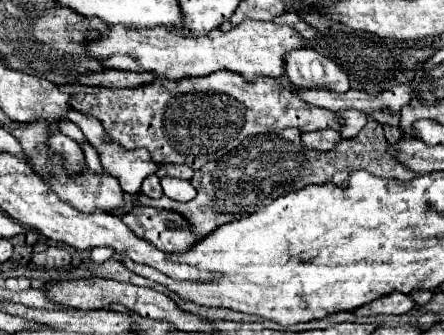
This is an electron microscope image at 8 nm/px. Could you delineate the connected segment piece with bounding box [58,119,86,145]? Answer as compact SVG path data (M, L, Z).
M62 119L62 121L58 121L58 125L60 125L62 133L64 133L64 135L68 135L70 139L74 139L76 143L80 143L80 145L84 145L84 143L86 143L86 137L80 133L80 129L78 129L78 127L76 127L72 121Z

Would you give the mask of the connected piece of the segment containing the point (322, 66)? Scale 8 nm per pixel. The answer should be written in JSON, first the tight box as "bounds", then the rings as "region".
{"bounds":[286,49,348,93],"region":[[[296,49],[294,53],[290,53],[290,57],[286,57],[286,77],[302,89],[330,89],[336,93],[344,93],[348,91],[348,75],[332,61],[326,59],[324,55],[320,55],[314,49]]]}

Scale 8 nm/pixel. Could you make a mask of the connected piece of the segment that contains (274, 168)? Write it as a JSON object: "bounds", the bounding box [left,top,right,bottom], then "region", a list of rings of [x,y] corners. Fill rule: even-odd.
{"bounds":[122,121,416,235],"region":[[[368,121],[366,127],[352,139],[342,139],[336,149],[318,153],[318,151],[306,151],[300,141],[298,129],[284,129],[284,131],[272,131],[258,137],[248,137],[246,141],[236,147],[236,151],[226,153],[224,157],[218,157],[216,161],[206,163],[202,169],[194,171],[192,185],[196,187],[198,195],[188,203],[170,201],[166,195],[160,199],[150,199],[146,195],[126,197],[130,201],[130,207],[122,209],[122,213],[128,213],[134,205],[150,205],[158,209],[172,209],[188,217],[192,221],[192,227],[200,235],[212,233],[222,223],[230,223],[234,219],[240,219],[242,215],[254,213],[256,209],[262,209],[262,205],[272,203],[276,197],[288,191],[296,191],[308,183],[322,185],[332,179],[336,171],[354,171],[354,169],[366,169],[380,177],[394,177],[398,181],[412,179],[416,175],[406,165],[394,159],[396,149],[386,141],[382,125],[376,121]]]}

